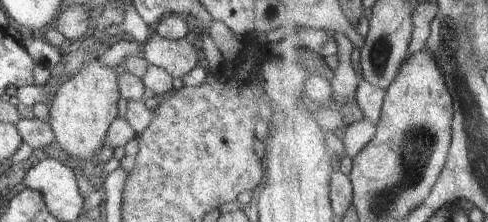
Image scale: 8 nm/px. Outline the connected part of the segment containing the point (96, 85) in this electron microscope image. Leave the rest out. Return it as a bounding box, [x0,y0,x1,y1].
[50,59,120,168]

